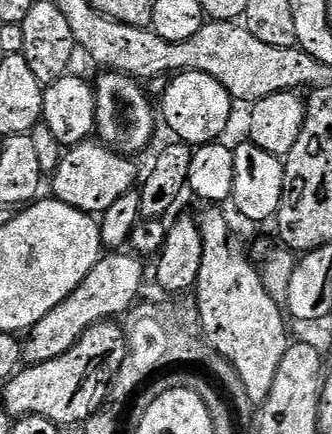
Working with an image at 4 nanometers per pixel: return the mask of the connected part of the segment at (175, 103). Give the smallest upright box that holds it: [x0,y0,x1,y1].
[160,71,236,147]

